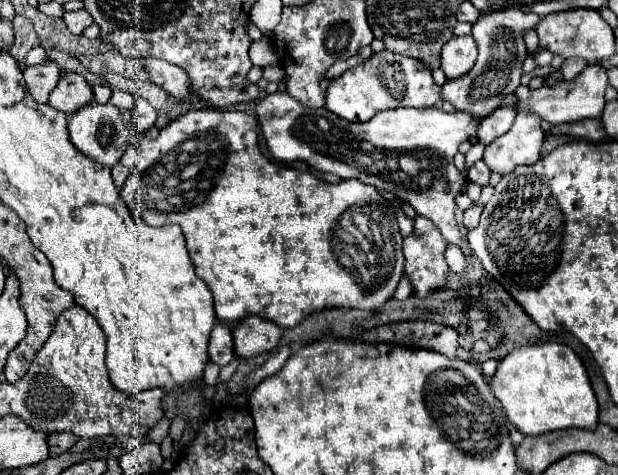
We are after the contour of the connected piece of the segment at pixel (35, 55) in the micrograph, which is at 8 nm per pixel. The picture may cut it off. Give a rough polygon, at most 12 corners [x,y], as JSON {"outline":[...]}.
{"outline":[[35,45],[25,57],[27,65],[45,63],[47,55]]}

